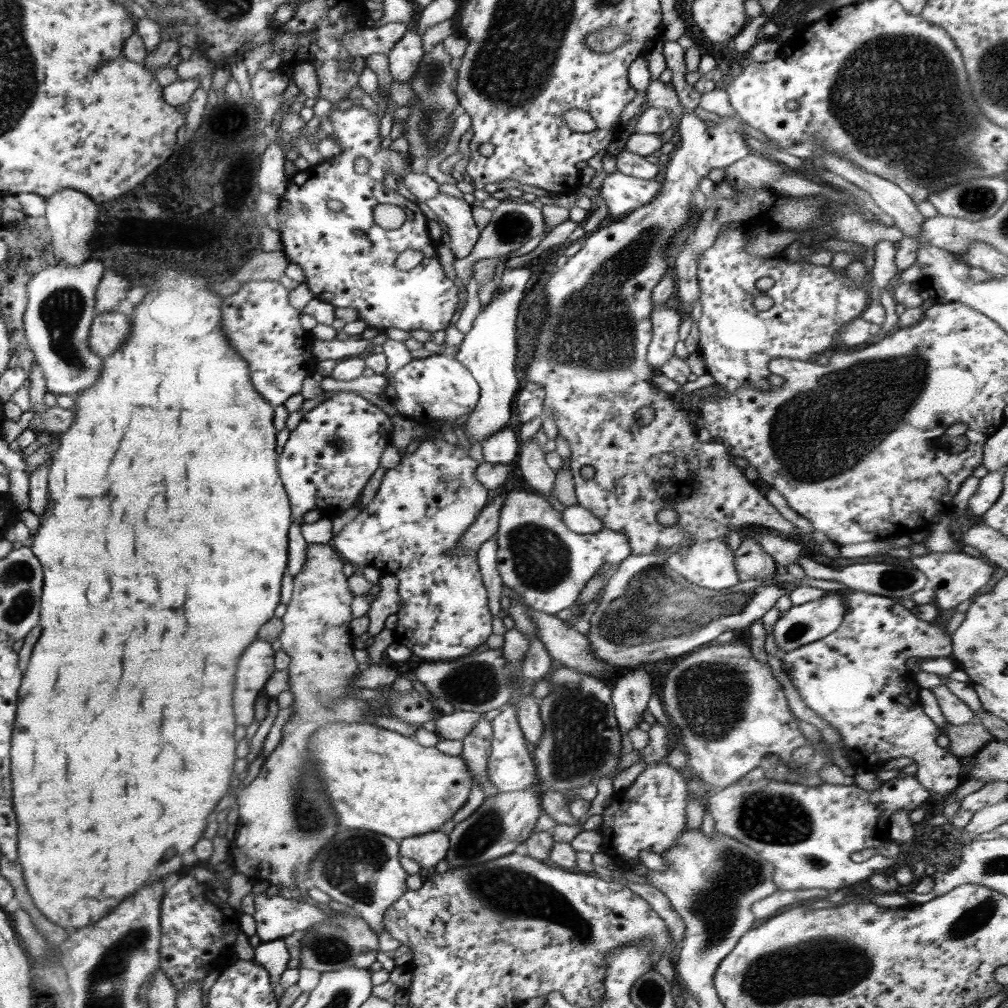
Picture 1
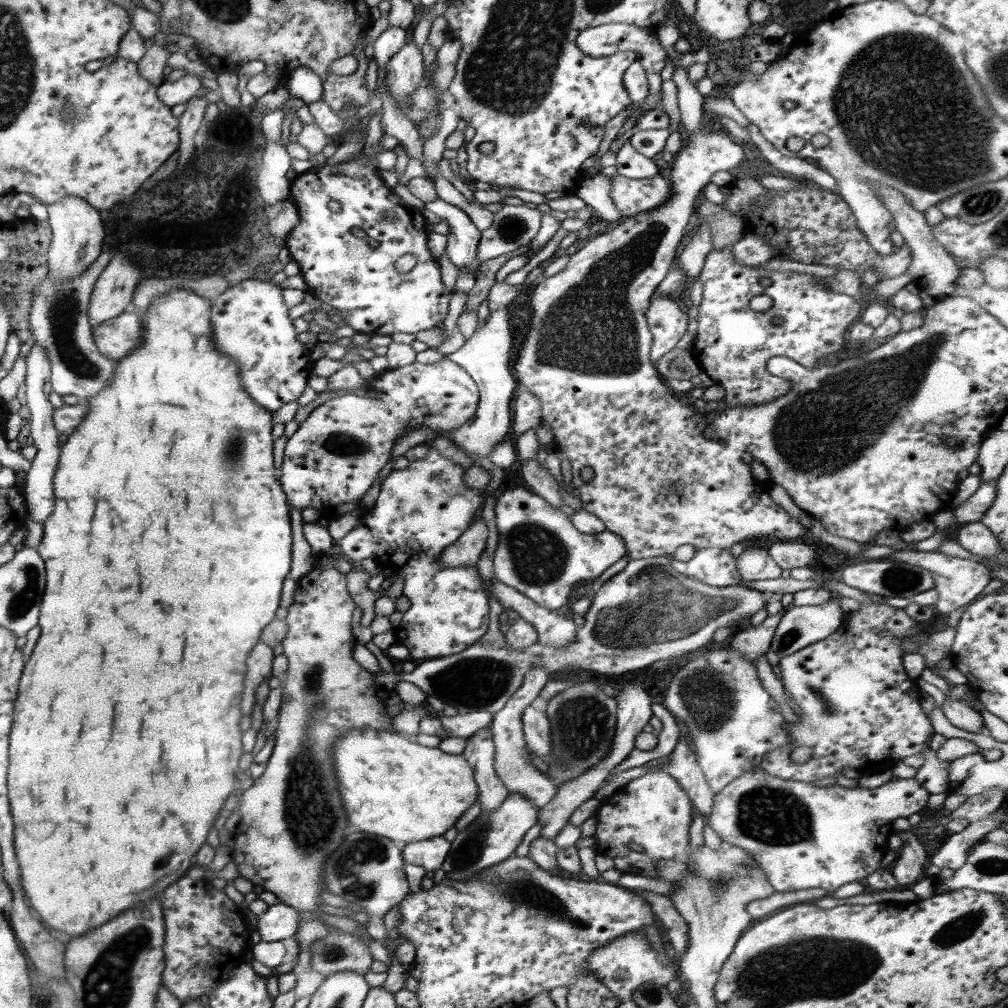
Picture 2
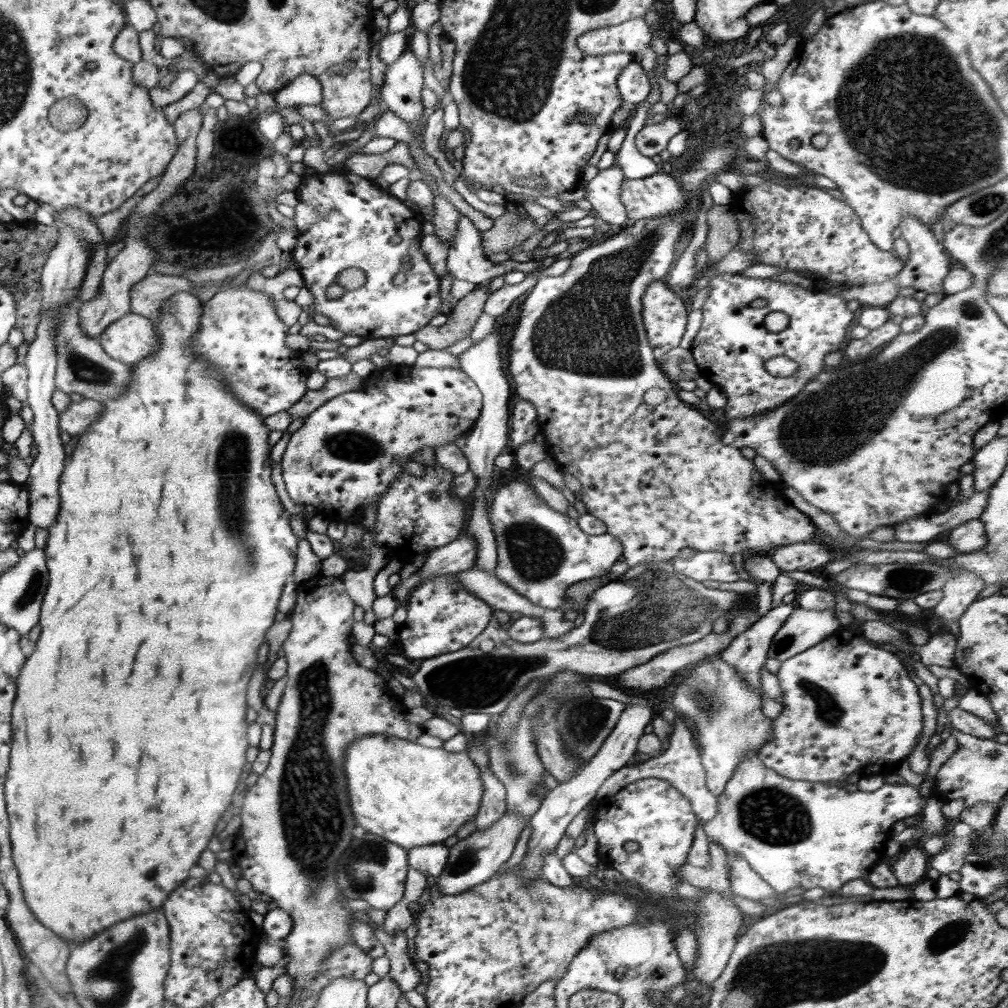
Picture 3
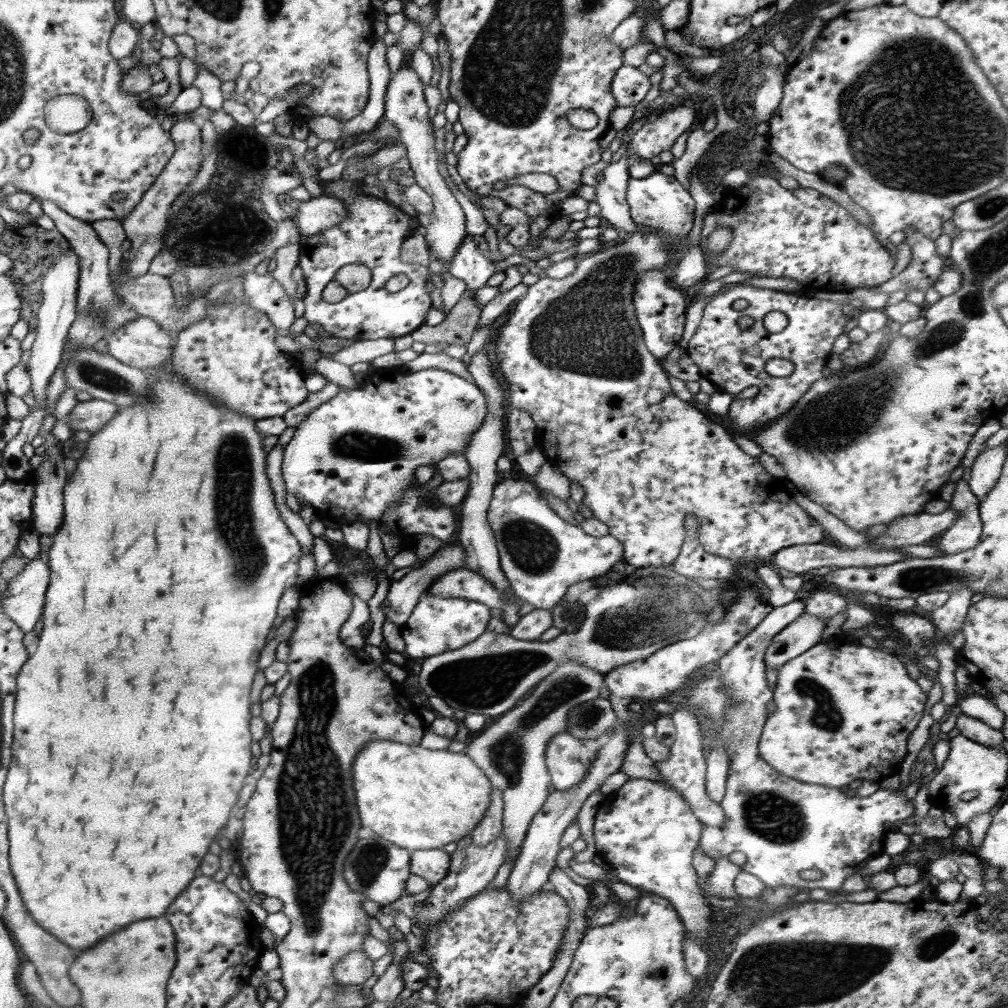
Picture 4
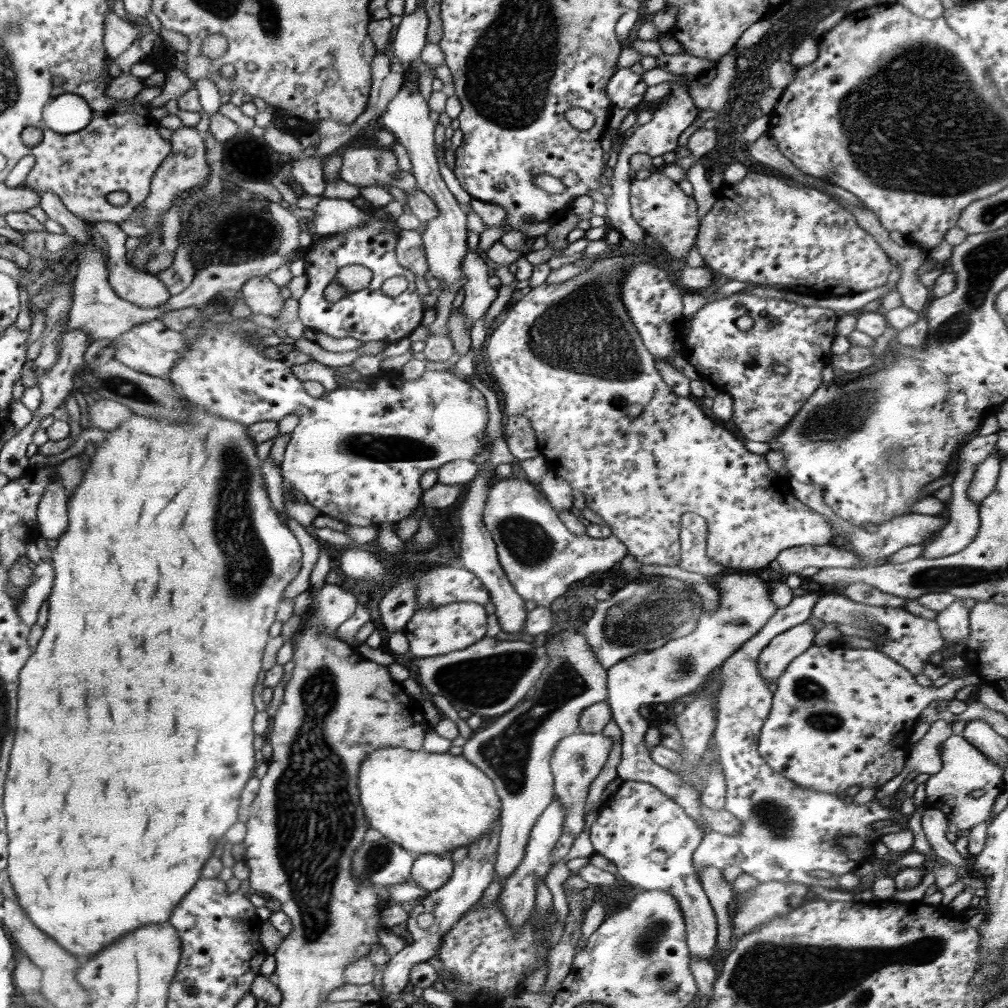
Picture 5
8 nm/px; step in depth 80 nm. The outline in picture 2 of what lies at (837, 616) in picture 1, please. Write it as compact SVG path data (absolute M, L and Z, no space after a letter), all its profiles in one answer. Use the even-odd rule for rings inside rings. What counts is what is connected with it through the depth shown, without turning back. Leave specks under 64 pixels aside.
M832 597L828 602L818 606L796 606L792 604L775 628L775 633L771 640L771 649L780 658L792 655L798 650L815 644L819 640L824 640L824 638L836 632L845 618L846 614Z

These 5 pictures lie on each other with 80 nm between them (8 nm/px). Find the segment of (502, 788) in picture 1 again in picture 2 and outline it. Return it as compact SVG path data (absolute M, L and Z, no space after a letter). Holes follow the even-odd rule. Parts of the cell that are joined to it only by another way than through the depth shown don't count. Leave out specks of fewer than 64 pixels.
M534 665L532 671L524 677L522 686L518 688L518 691L500 711L494 713L489 727L493 734L496 749L495 769L498 778L502 780L502 784L506 786L509 793L519 793L531 800L538 809L548 804L556 796L558 786L536 769L531 763L530 757L528 757L528 748L523 733L522 713L533 700L540 697L542 688L549 681L548 676L550 676L550 673L546 671L546 668L542 667L542 665Z

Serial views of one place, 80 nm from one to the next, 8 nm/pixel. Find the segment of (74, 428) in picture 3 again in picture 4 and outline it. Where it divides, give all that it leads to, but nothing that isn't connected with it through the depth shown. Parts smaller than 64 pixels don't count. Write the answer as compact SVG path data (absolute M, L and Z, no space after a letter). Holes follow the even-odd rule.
M91 399L88 401L78 401L71 410L70 428L76 428L80 436L86 436L100 430L119 410L117 404Z

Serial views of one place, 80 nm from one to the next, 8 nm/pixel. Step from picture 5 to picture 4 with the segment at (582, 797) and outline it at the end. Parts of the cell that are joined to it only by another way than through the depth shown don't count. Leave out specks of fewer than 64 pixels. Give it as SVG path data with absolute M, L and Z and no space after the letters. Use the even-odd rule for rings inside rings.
M566 731L553 736L544 754L551 785L556 791L568 791L584 781L601 746L602 739L580 740Z

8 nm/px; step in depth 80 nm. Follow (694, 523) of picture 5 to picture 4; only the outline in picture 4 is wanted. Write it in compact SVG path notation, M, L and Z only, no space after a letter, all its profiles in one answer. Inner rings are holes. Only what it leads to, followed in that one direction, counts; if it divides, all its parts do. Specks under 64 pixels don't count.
M692 535L685 538L678 558L671 565L672 568L688 578L716 578L726 580L734 574L734 563L727 558L714 556L704 550L704 547Z

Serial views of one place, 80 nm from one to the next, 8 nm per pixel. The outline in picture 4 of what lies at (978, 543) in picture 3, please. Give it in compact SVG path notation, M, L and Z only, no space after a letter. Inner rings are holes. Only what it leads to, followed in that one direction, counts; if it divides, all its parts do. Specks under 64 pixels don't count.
M961 478L955 484L954 494L949 503L957 512L957 517L952 526L942 533L937 546L946 555L974 548L981 541L983 531L979 500L972 494L969 484L964 479Z

